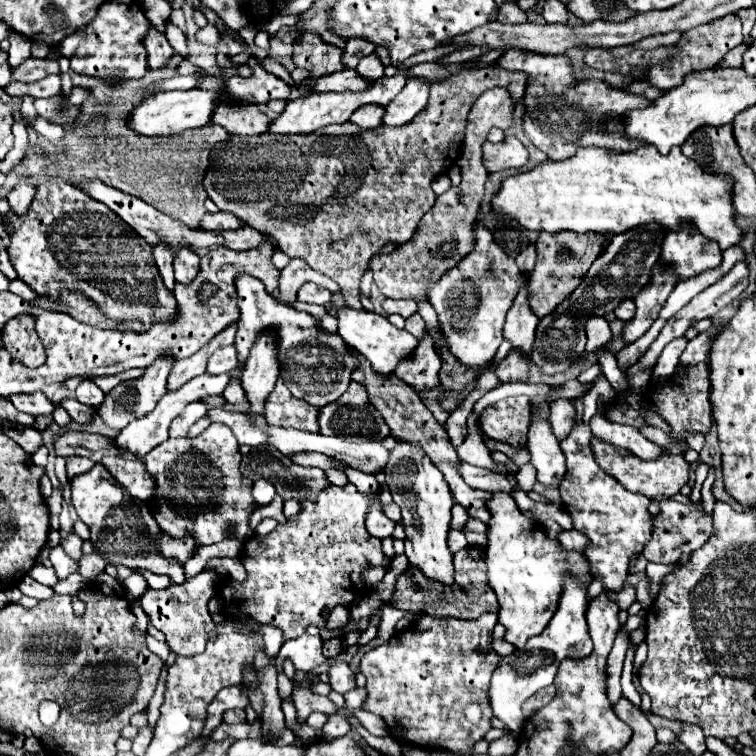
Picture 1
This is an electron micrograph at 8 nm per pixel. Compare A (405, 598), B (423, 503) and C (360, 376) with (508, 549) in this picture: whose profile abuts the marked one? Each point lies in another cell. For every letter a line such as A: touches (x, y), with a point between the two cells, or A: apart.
A: touches (486, 582)
B: apart
C: touches (487, 509)

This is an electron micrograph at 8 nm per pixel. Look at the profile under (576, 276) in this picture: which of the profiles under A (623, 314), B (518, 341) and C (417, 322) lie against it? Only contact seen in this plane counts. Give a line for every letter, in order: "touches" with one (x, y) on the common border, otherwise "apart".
A: apart
B: touches (527, 302)
C: apart

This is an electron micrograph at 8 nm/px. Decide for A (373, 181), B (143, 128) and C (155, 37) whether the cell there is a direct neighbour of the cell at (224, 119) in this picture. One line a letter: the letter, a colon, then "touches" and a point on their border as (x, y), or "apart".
A: touches (249, 135)
B: touches (214, 110)
C: apart

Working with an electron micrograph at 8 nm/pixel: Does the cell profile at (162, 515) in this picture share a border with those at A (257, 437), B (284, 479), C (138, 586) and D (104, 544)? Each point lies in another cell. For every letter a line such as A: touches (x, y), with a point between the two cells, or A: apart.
A: touches (230, 429)
B: touches (240, 474)
C: apart
D: touches (154, 518)

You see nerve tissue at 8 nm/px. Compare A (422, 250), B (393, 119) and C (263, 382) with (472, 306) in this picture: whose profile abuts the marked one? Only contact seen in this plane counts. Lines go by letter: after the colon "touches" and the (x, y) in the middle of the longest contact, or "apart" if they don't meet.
A: touches (457, 263)
B: apart
C: apart

